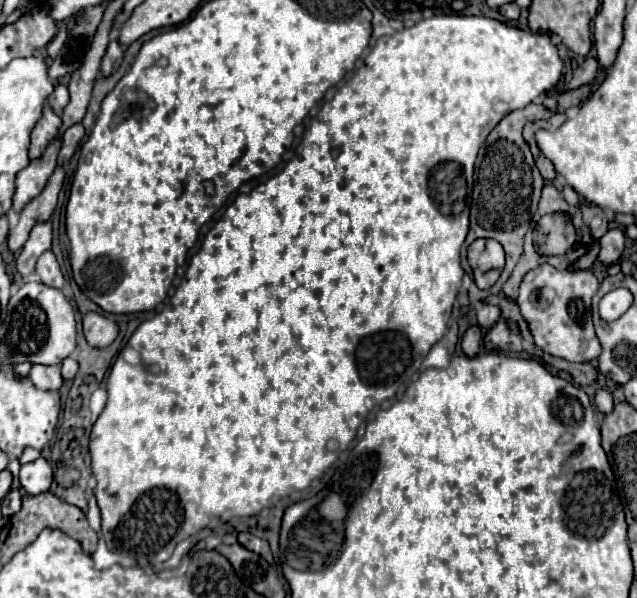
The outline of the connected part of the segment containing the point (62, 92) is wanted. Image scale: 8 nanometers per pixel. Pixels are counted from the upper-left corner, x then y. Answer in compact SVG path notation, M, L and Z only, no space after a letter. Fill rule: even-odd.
M55 86L53 94L49 96L49 106L53 108L53 112L57 112L57 116L61 116L61 112L65 110L65 104L69 102L69 92L67 86Z

